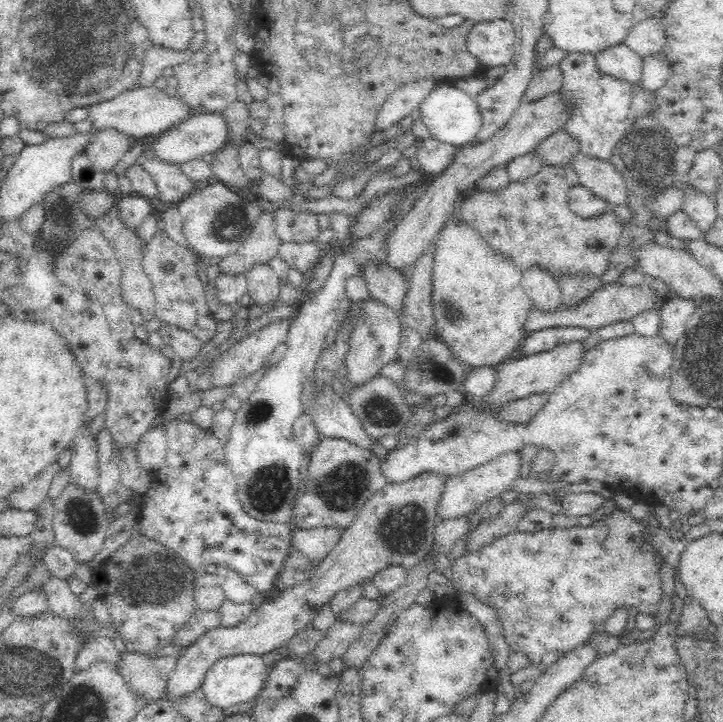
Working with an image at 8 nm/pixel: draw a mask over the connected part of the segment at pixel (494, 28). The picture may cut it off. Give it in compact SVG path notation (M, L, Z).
M508 19L480 22L468 32L467 50L488 69L507 66L516 55L515 35Z

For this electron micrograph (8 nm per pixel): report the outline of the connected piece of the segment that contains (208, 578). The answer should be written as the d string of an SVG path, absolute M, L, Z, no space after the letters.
M201 571L193 580L193 597L197 608L206 611L218 611L226 600L217 575Z

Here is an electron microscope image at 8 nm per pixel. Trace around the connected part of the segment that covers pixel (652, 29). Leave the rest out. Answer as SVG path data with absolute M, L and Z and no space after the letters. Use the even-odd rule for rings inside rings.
M652 16L647 20L638 22L623 41L643 58L657 53L663 53L666 46L666 32L663 20Z

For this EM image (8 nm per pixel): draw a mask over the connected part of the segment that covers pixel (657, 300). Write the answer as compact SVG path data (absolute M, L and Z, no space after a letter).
M603 284L594 290L586 299L578 301L573 305L560 303L555 309L540 309L536 305L529 308L528 316L524 321L523 329L527 333L554 326L581 326L588 330L596 330L605 324L610 324L619 320L631 320L636 314L644 309L662 308L664 301L668 298L656 297L650 289L634 289L617 286L616 284Z

